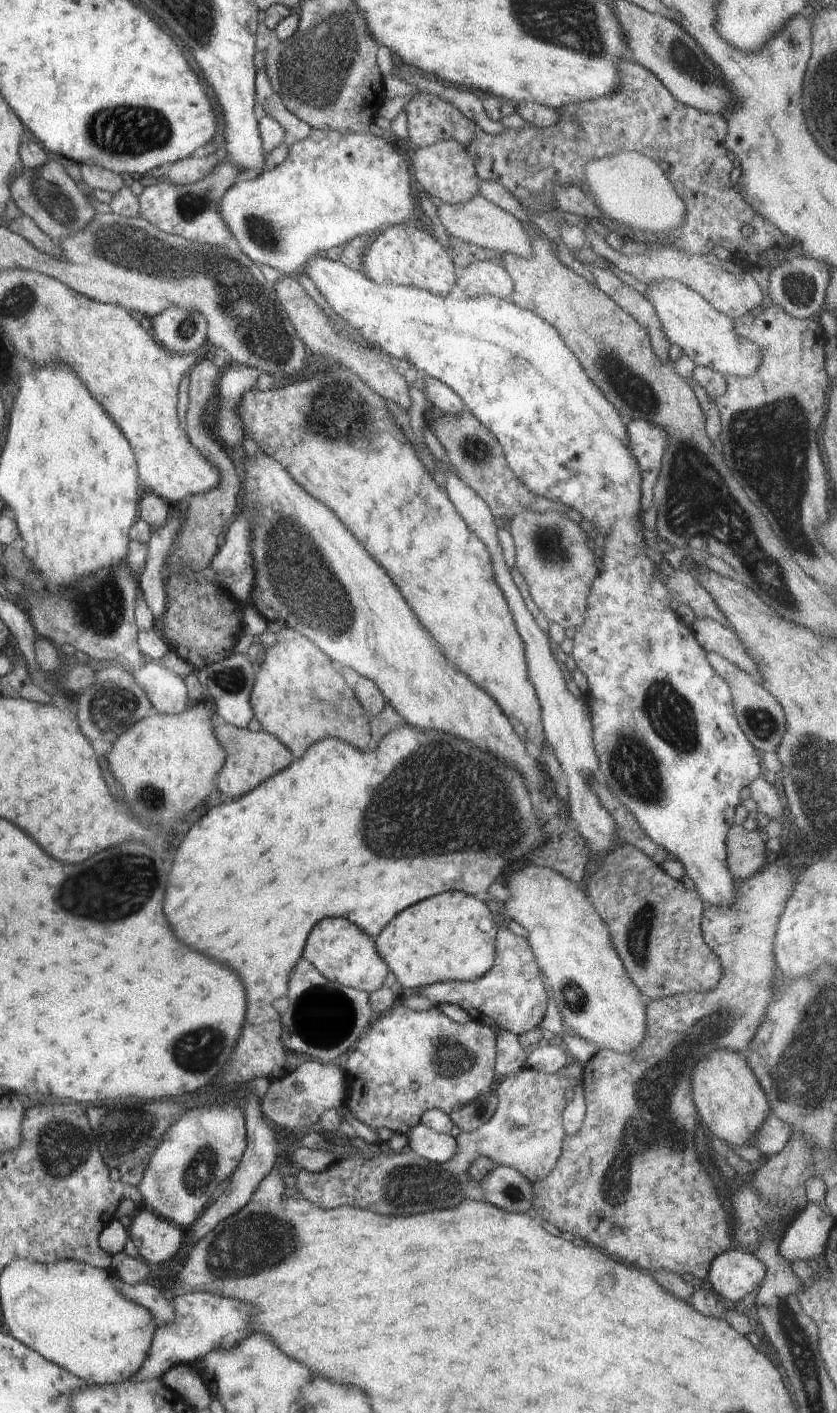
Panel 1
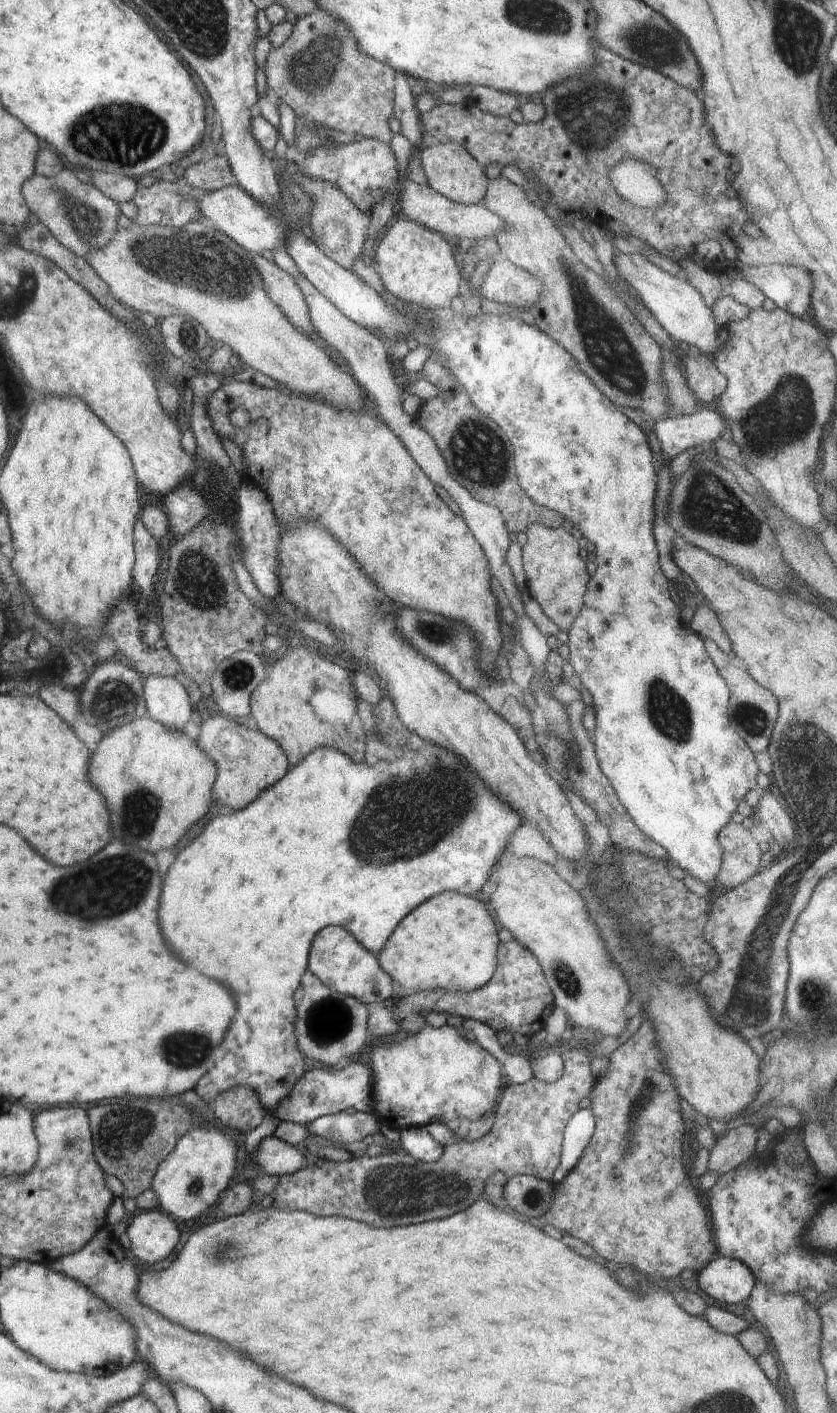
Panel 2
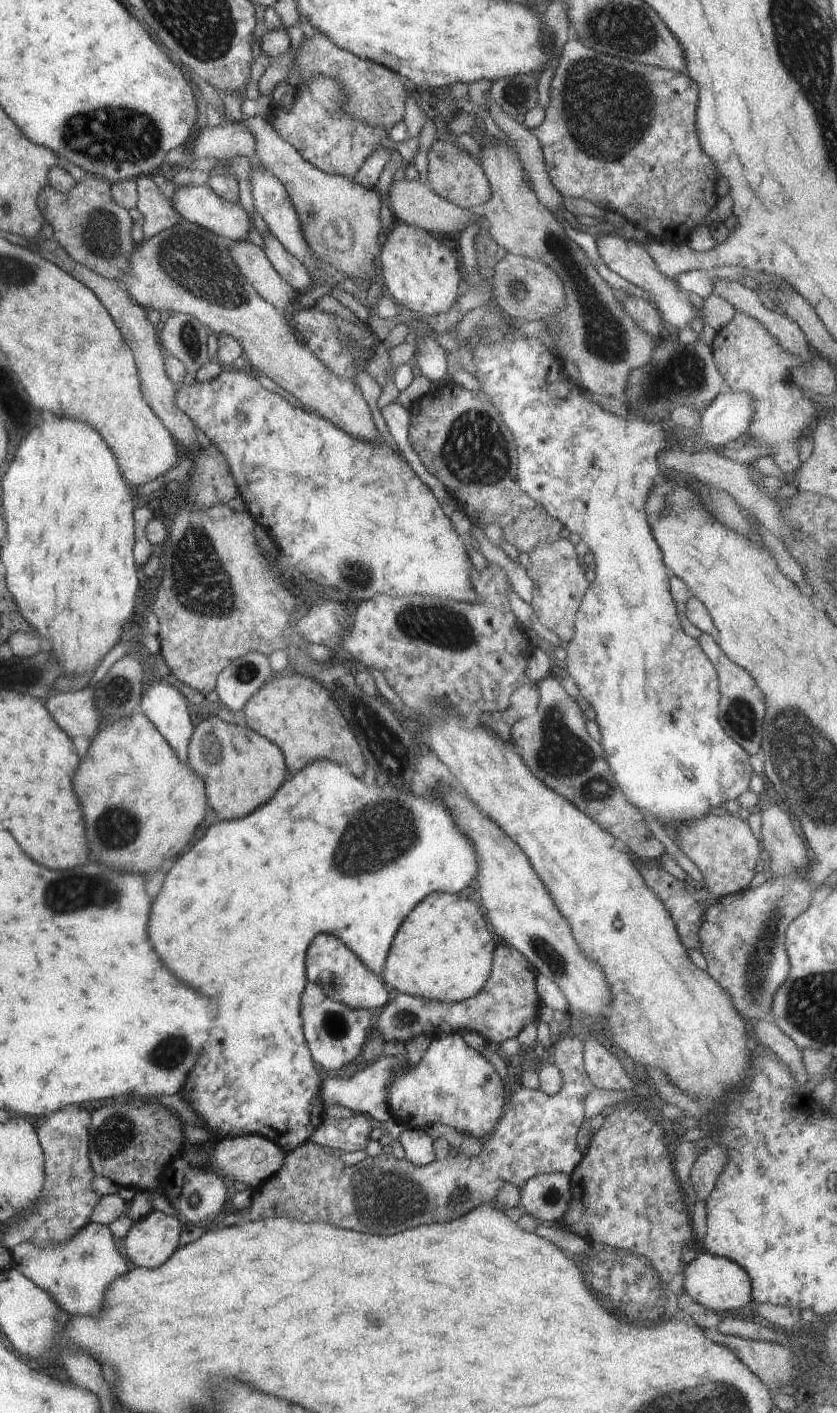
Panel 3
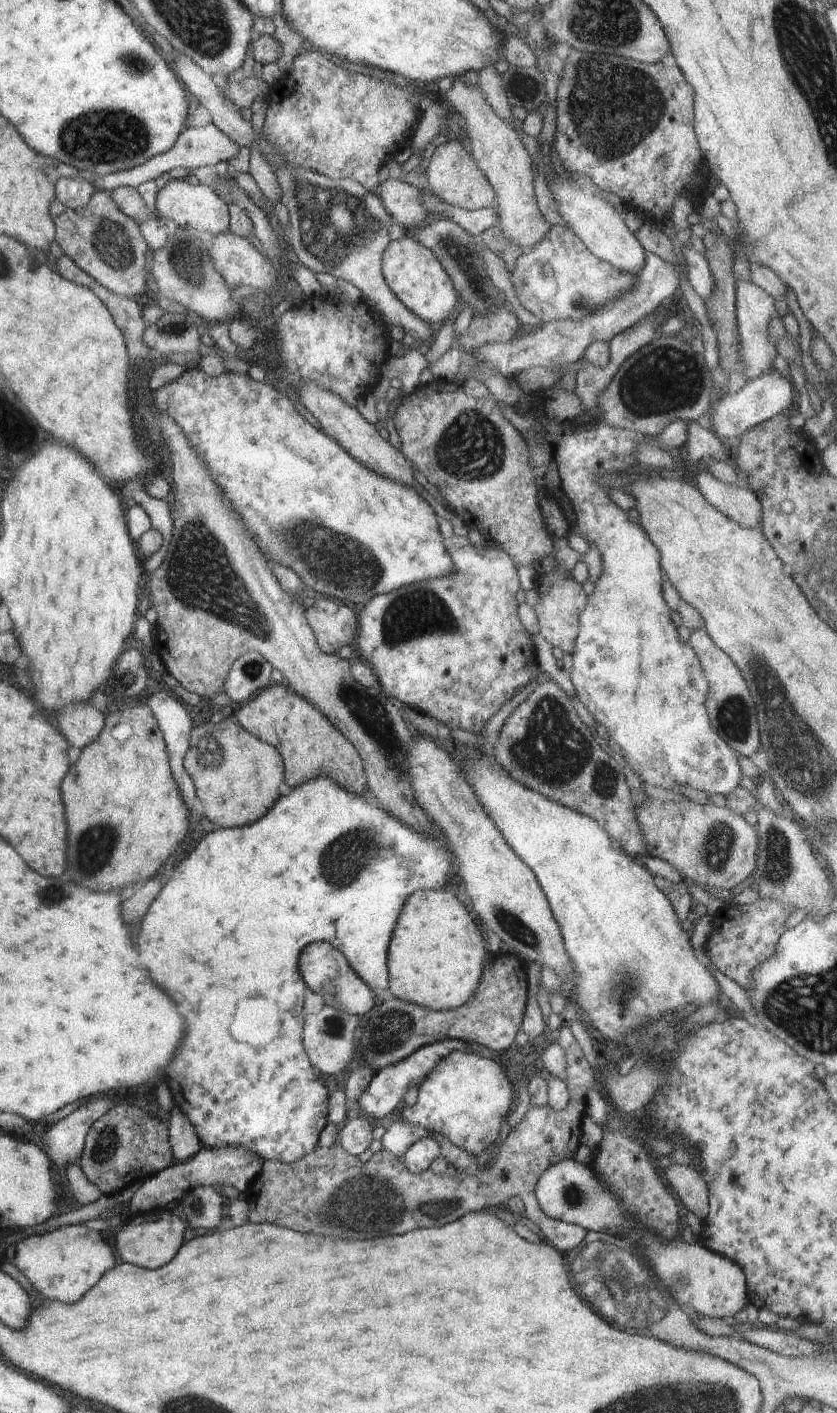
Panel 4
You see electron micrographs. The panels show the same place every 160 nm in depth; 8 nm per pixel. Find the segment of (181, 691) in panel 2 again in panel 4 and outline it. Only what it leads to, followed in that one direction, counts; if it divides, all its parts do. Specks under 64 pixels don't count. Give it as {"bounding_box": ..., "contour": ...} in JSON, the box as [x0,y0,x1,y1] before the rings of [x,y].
{"bounding_box":[148,692,204,842],"contour":[[[158,692],[150,698],[148,702],[148,708],[153,712],[153,715],[157,718],[160,730],[163,734],[163,742],[166,745],[167,753],[169,756],[170,770],[172,771],[172,776],[174,782],[178,787],[179,793],[185,802],[187,809],[189,810],[189,816],[191,817],[191,823],[189,824],[190,834],[188,834],[188,842],[192,838],[195,825],[198,823],[200,816],[204,814],[204,808],[202,808],[202,802],[198,800],[194,783],[190,778],[190,775],[186,772],[183,767],[183,758],[188,750],[190,744],[192,721],[190,720],[189,708],[188,706],[179,700],[170,692]]]}

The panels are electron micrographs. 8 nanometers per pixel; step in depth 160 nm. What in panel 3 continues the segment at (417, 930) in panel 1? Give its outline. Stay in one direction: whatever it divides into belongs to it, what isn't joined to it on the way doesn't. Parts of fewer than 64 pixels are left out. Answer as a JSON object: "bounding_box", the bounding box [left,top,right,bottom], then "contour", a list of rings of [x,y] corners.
{"bounding_box":[381,893,494,1003],"contour":[[[459,893],[427,894],[397,930],[381,972],[388,988],[441,1003],[457,1003],[478,994],[492,970],[494,944],[478,906]]]}

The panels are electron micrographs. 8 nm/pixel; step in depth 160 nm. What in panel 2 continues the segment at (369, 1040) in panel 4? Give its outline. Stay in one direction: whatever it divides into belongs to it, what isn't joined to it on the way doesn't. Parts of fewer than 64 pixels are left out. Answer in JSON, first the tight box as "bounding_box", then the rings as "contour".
{"bounding_box":[398,939,554,1037],"contour":[[[513,939],[497,946],[497,965],[494,974],[482,988],[467,993],[444,989],[409,993],[398,1003],[398,1012],[447,1012],[463,1019],[480,1020],[496,1033],[506,1030],[513,1035],[518,1033],[531,1037],[545,1028],[546,1020],[552,1014],[554,1006],[552,991],[538,960],[525,946]]]}

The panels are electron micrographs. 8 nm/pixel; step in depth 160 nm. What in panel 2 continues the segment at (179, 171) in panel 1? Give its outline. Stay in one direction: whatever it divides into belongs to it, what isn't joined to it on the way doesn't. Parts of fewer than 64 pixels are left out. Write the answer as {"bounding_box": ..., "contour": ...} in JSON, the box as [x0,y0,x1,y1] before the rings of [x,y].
{"bounding_box":[182,153,236,193],"contour":[[[209,153],[204,160],[189,167],[182,178],[185,178],[188,184],[200,189],[202,193],[236,185],[228,159],[222,153]]]}

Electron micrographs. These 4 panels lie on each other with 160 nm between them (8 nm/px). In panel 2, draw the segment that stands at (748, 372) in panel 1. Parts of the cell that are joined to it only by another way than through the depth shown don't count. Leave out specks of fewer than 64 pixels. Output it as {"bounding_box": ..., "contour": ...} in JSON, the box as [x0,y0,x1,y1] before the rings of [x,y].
{"bounding_box":[613,253,720,358],"contour":[[[620,253],[613,257],[613,263],[620,278],[630,286],[676,343],[682,341],[690,346],[694,345],[706,358],[712,358],[713,352],[718,348],[720,326],[714,318],[713,310],[705,303],[704,297],[686,278],[676,278],[649,262],[641,254]]]}

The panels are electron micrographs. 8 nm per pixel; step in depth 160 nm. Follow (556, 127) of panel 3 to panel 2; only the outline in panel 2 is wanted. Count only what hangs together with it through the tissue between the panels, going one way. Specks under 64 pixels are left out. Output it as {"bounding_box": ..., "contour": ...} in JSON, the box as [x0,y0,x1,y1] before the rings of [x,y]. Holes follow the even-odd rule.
{"bounding_box":[419,45,751,262],"contour":[[[599,45],[593,48],[595,54],[595,65],[585,70],[585,73],[576,73],[570,75],[568,78],[562,79],[554,86],[544,89],[539,95],[539,101],[544,105],[545,117],[540,122],[535,123],[515,123],[508,117],[497,117],[490,113],[485,113],[480,110],[474,102],[468,101],[466,103],[448,104],[442,103],[436,106],[433,110],[419,114],[421,118],[421,125],[423,126],[423,134],[427,142],[449,143],[455,142],[462,145],[483,167],[484,165],[497,162],[503,167],[507,164],[516,164],[522,172],[527,175],[527,180],[530,184],[535,185],[538,181],[544,185],[553,196],[553,199],[565,210],[566,213],[578,213],[583,216],[588,222],[595,222],[601,226],[603,230],[609,232],[613,236],[620,233],[621,235],[632,235],[646,241],[653,249],[656,249],[664,258],[679,262],[681,258],[688,258],[692,260],[696,257],[696,245],[702,242],[704,238],[718,240],[721,235],[727,235],[733,240],[739,240],[744,237],[743,225],[745,222],[751,222],[747,217],[748,212],[746,208],[743,211],[740,203],[736,199],[728,200],[725,196],[728,190],[726,184],[726,176],[728,171],[732,170],[731,158],[726,156],[714,142],[713,134],[710,132],[705,121],[705,108],[701,100],[697,97],[697,93],[692,89],[680,86],[665,74],[650,68],[649,66],[642,66],[641,64],[629,61],[628,59],[618,56],[606,47]],[[622,160],[633,161],[637,160],[641,163],[648,163],[651,170],[655,173],[657,181],[665,190],[665,201],[655,207],[637,207],[630,201],[622,198],[621,194],[614,188],[609,177],[609,171],[619,165]]]}

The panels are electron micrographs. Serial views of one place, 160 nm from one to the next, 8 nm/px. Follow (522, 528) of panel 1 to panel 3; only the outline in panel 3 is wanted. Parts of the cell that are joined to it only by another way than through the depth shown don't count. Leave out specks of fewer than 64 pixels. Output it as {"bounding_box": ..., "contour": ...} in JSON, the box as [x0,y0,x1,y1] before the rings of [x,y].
{"bounding_box":[527,539,590,642],"contour":[[[557,539],[552,544],[538,545],[529,556],[527,575],[533,580],[533,604],[538,620],[550,628],[563,642],[570,642],[575,633],[575,616],[590,583],[578,562],[574,545],[567,539]]]}

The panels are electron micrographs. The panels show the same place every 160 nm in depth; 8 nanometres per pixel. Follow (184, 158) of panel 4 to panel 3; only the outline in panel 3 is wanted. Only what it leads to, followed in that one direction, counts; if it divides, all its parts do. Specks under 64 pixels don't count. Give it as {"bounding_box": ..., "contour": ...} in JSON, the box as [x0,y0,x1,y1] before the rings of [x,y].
{"bounding_box":[193,122,255,163],"contour":[[[240,122],[207,125],[196,138],[193,154],[198,160],[218,158],[227,163],[234,156],[252,158],[255,154],[255,140],[252,133]]]}

